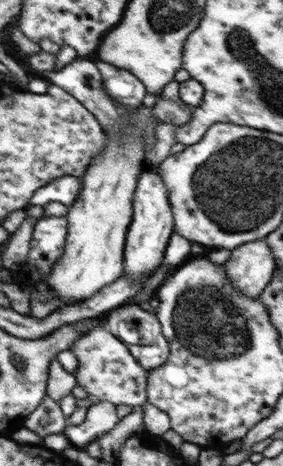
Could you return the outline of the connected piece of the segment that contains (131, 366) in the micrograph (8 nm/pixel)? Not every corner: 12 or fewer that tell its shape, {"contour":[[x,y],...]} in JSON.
{"contour":[[95,327],[69,348],[93,404],[147,402],[147,371]]}

